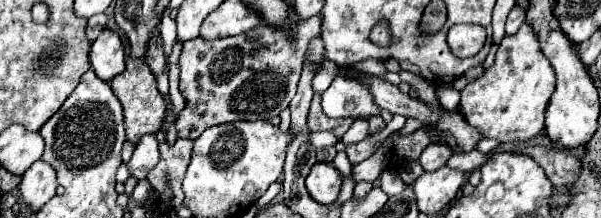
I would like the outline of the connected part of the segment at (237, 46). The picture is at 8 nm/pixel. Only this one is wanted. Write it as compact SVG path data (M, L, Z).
M322 16L298 24L298 40L260 24L238 36L206 42L202 38L182 44L180 54L180 92L186 100L184 110L176 116L180 138L196 140L206 128L236 120L270 120L288 108L296 94L306 48L320 34Z

